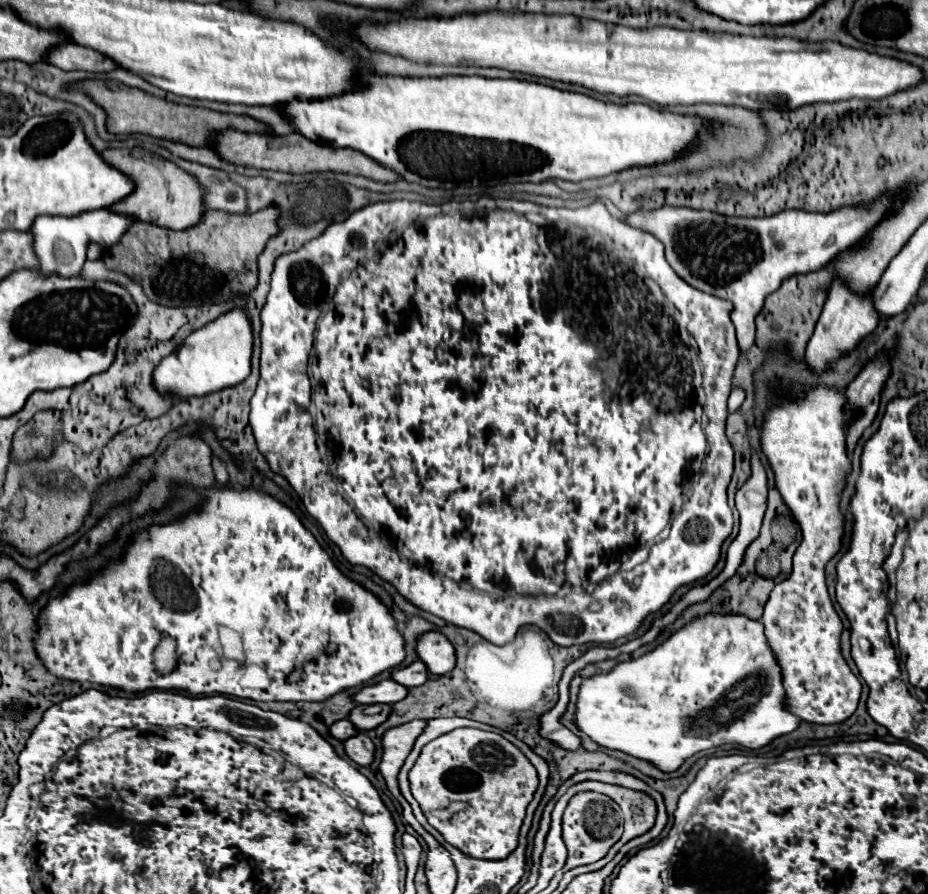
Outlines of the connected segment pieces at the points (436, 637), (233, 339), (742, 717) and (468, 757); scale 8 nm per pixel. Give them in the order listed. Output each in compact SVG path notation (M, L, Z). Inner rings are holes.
M440 631L422 633L416 639L416 653L432 675L446 675L456 665L454 647Z
M236 309L224 317L218 317L212 325L204 325L204 329L194 331L178 351L164 357L152 373L152 385L158 393L172 393L178 399L202 397L244 381L250 369L250 355L252 327L248 317Z
M706 613L672 633L654 651L632 661L622 661L608 673L582 679L574 723L600 747L622 751L652 763L664 773L672 773L694 753L720 745L732 743L748 749L766 747L776 737L796 731L802 719L786 711L782 671L766 641L764 625L746 615Z
M456 729L424 745L416 765L408 773L408 781L410 781L410 791L414 799L420 803L424 817L436 831L440 831L440 835L450 845L454 845L468 857L496 859L496 861L506 859L518 847L518 835L524 821L524 813L538 787L536 769L516 747L510 741L506 741L502 735L480 729ZM452 801L466 801L468 807L462 813L456 813L448 823L434 817L434 811L446 809Z

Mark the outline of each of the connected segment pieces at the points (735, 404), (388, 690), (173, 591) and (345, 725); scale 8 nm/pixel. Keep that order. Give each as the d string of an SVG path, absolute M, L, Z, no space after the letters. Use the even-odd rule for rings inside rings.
M735 387L729 396L728 399L728 410L729 412L735 412L737 411L740 406L742 405L743 401L745 399L745 392L740 387Z
M386 679L374 685L366 685L360 691L356 691L352 695L352 701L356 701L358 705L372 705L372 703L396 703L400 699L404 699L408 693L406 687L402 687L400 683Z
M216 487L216 489L206 489L204 495L208 499L202 505L202 509L198 509L198 513L190 511L186 517L182 517L176 523L170 523L164 527L150 527L148 531L136 535L134 543L128 547L128 553L124 555L122 561L110 563L100 575L92 577L90 583L74 585L62 597L50 599L48 607L40 615L40 633L36 641L38 657L44 661L48 671L52 671L60 679L90 681L98 685L118 687L126 691L128 695L148 691L148 689L176 689L176 691L186 691L190 695L220 693L220 695L234 695L234 697L246 697L246 699L256 699L256 701L324 701L324 697L332 697L332 693L356 687L386 669L398 667L404 661L404 655L406 655L404 639L398 633L396 623L392 615L388 613L388 609L370 591L366 591L358 583L352 583L336 569L336 565L330 561L326 551L314 539L314 535L308 529L304 529L300 519L284 503L256 489ZM160 637L174 637L178 641L180 661L176 669L168 675L160 675L158 669L154 667L152 653ZM292 673L296 673L296 681L288 679Z
M342 719L342 721L336 721L332 727L330 727L330 735L334 739L340 739L340 741L346 741L348 737L354 737L358 731L354 729L354 725L348 721L348 719Z

